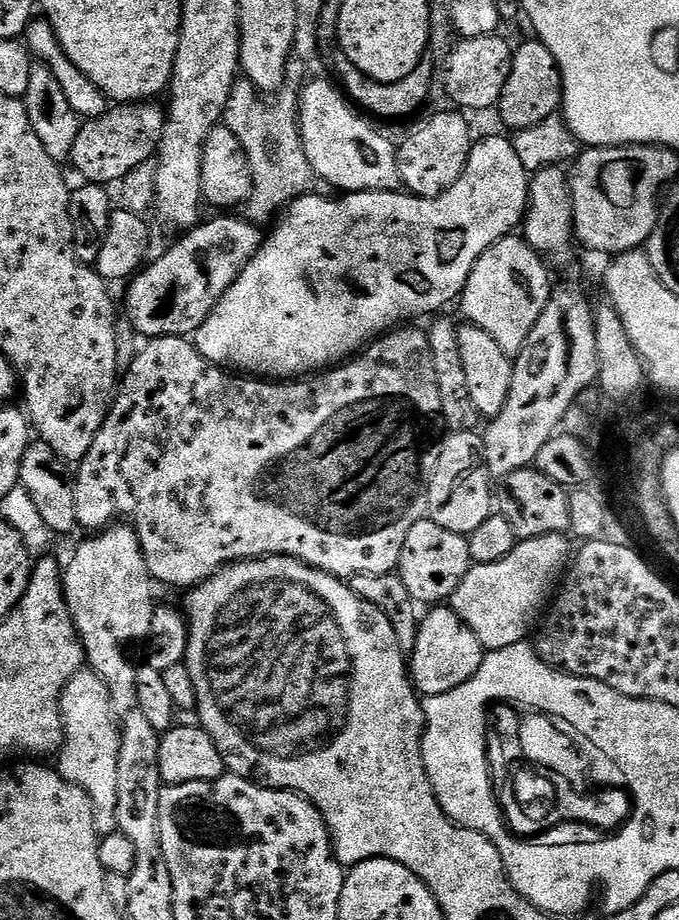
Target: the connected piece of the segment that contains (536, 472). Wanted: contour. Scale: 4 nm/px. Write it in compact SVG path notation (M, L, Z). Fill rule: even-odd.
M535 466L519 468L503 477L504 489L498 492L498 512L505 516L514 530L517 541L533 540L548 534L564 534L570 529L569 493L565 485L554 482Z

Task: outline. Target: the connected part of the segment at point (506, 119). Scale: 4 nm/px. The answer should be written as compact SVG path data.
M539 38L531 39L512 53L512 73L498 105L501 122L511 130L538 126L538 122L557 115L562 108L564 83L558 62Z

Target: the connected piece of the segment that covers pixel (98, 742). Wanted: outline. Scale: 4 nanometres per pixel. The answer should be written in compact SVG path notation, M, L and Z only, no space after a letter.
M91 670L77 672L72 681L64 687L60 695L60 716L64 719L64 746L58 753L58 771L65 780L74 786L86 790L94 810L94 826L96 835L103 838L114 831L116 815L118 814L118 754L120 753L120 730L115 720L112 719L110 708L110 694L108 688Z

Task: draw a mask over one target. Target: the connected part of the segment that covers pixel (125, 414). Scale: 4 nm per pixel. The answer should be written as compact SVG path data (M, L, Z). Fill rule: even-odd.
M400 326L395 330L389 331L387 334L375 339L371 344L367 345L355 358L349 359L347 362L341 363L339 366L333 366L327 370L321 371L319 374L313 375L311 378L293 378L287 382L273 382L268 378L249 378L244 374L233 374L231 371L225 370L219 366L213 366L197 349L195 343L191 339L182 336L157 336L149 339L148 344L136 357L132 360L132 365L127 365L126 371L123 373L122 379L118 384L118 391L112 401L112 406L108 410L108 417L104 419L102 430L98 430L98 438L94 438L94 446L90 446L90 450L86 454L86 458L82 458L78 462L80 469L74 472L74 510L78 513L76 519L77 525L81 529L89 528L89 533L95 534L117 522L127 521L131 527L135 528L140 545L144 551L146 558L146 566L149 574L152 575L153 581L157 585L169 584L172 588L184 588L183 590L191 590L196 585L201 584L204 580L209 580L212 575L223 568L225 564L234 564L238 560L259 560L261 556L289 556L295 560L300 560L304 564L309 564L311 568L316 568L319 572L328 572L332 576L347 578L357 576L358 574L378 574L379 576L387 576L397 571L400 562L400 551L402 550L402 542L406 542L406 534L410 534L410 526L414 526L414 522L425 519L428 510L428 487L430 486L430 478L434 474L434 466L438 462L438 454L440 453L437 441L432 441L436 436L436 428L432 424L412 424L419 416L436 416L440 411L440 395L438 394L438 382L434 378L434 362L430 354L430 342L428 341L427 331L420 332L416 326ZM400 404L405 404L408 409L403 412Z

